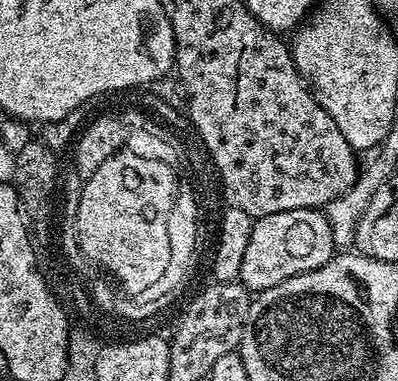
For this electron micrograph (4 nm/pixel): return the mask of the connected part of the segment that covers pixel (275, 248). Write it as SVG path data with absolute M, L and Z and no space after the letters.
M311 207L290 209L286 213L270 213L270 217L262 217L252 224L250 242L246 245L246 254L242 256L239 282L252 293L277 287L290 277L326 265L337 247L323 210Z

